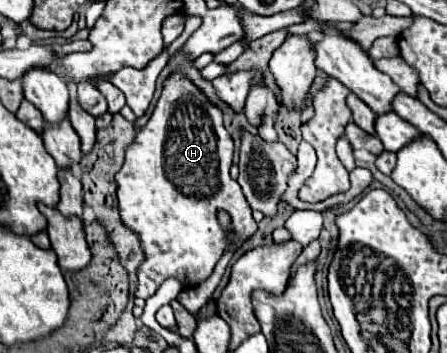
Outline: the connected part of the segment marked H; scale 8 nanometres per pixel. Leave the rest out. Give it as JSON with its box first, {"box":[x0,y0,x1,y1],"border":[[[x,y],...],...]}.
{"box":[116,70,257,298],"border":[[[180,70],[172,72],[148,124],[138,130],[134,150],[128,150],[124,166],[116,174],[122,222],[140,234],[146,254],[138,270],[138,298],[154,296],[166,278],[176,278],[188,288],[210,278],[226,248],[224,230],[216,220],[220,208],[232,216],[240,238],[236,246],[257,231],[240,184],[230,178],[232,154],[234,140],[222,124],[222,110],[188,76]]]}

